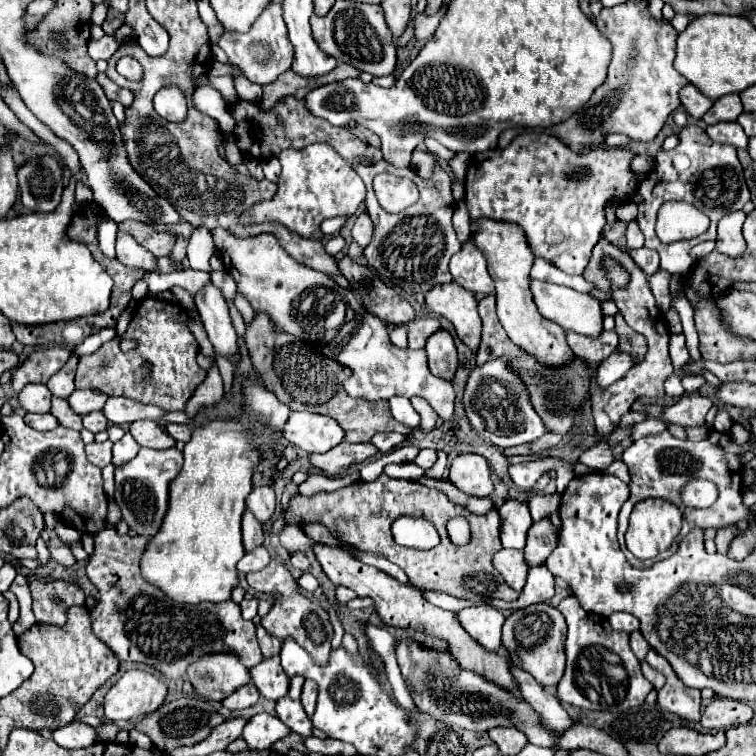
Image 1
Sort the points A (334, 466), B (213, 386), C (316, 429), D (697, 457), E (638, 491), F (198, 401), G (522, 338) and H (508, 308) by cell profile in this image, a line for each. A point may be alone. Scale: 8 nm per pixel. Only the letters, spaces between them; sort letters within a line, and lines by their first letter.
A
B F
C
D E
G H

